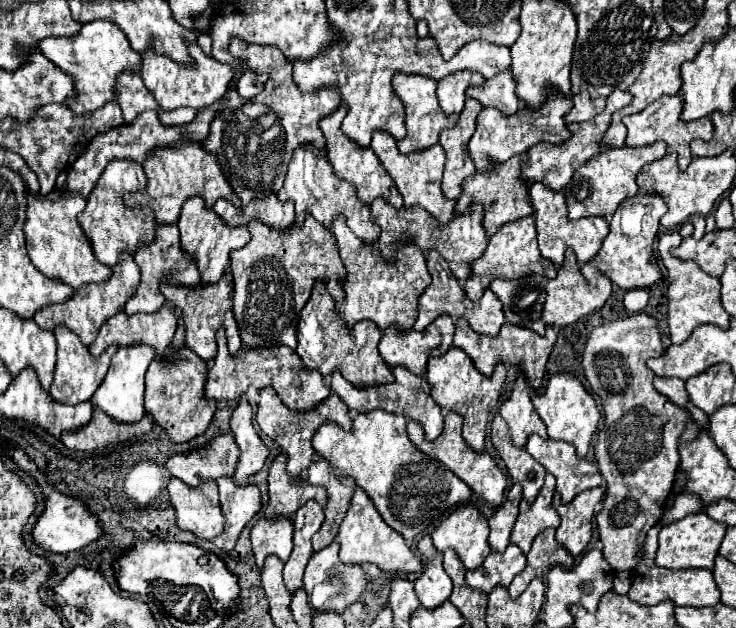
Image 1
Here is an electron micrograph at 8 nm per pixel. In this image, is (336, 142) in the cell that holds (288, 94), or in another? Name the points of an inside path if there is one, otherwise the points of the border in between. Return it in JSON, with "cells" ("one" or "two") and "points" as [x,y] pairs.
{"cells":"two","points":[[325,149],[326,139],[320,130],[319,123],[324,116],[331,114],[333,109],[336,109],[337,105],[341,104],[341,101]]}

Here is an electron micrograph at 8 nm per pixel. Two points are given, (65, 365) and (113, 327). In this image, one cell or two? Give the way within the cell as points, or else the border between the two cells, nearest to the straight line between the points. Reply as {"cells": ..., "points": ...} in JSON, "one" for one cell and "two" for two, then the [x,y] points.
{"cells":"two","points":[[89,347],[92,356],[100,356],[109,345],[115,344],[119,347]]}

